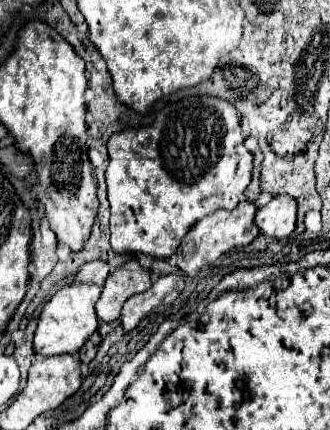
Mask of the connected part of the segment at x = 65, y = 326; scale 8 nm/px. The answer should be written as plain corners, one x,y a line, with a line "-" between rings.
73,282
69,286
63,286
53,294
53,298
43,306
39,324
33,338
35,352
43,356
55,356
55,354
75,354
79,348
89,340
89,336
97,330
99,320
95,312
95,304
99,300
101,288
97,284
83,284

